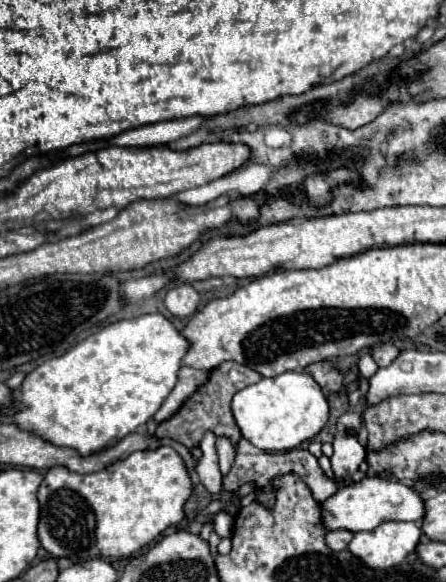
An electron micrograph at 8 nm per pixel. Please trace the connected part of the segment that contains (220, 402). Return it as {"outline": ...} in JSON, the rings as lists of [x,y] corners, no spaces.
{"outline":[[[223,362],[221,366],[217,366],[211,372],[209,380],[203,386],[197,388],[197,392],[179,408],[179,412],[173,418],[159,424],[155,434],[159,438],[173,438],[173,440],[181,442],[183,446],[193,448],[193,446],[197,446],[201,442],[205,430],[209,428],[211,432],[215,432],[215,436],[227,436],[233,442],[239,442],[241,430],[239,430],[239,426],[237,426],[237,422],[235,422],[235,418],[231,414],[231,398],[233,398],[235,392],[239,392],[245,386],[251,386],[251,384],[255,384],[259,380],[261,380],[261,374],[257,374],[255,370],[251,370],[247,366],[237,364],[237,362]]]}

